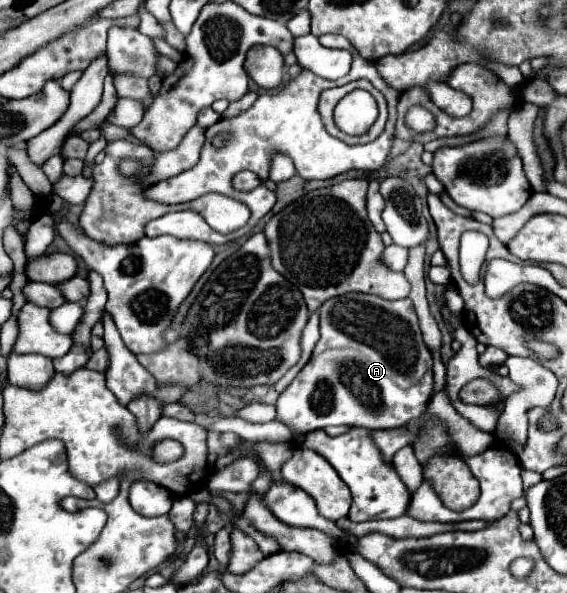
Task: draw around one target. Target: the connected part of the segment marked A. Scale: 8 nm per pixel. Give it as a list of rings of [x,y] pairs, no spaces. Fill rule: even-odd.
[[[351,292],[329,298],[319,314],[321,338],[311,360],[281,392],[277,420],[305,434],[327,426],[391,430],[419,420],[419,436],[413,442],[417,460],[425,466],[433,456],[451,456],[447,424],[425,418],[433,392],[433,356],[421,338],[413,302]]]

